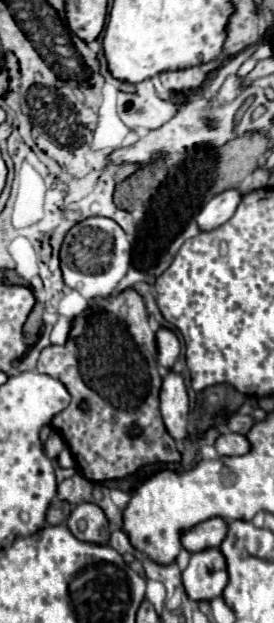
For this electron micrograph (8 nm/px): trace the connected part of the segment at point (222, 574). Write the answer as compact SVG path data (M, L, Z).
M208 548L192 554L188 568L182 572L184 590L190 600L206 600L222 596L228 584L228 572L224 556L218 548Z

